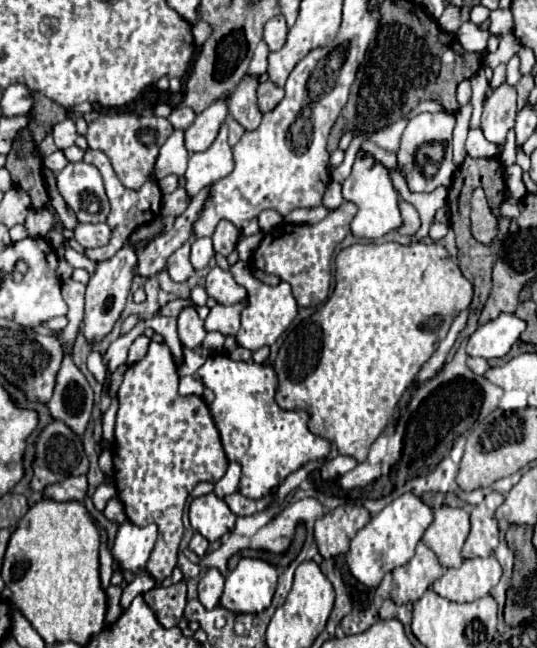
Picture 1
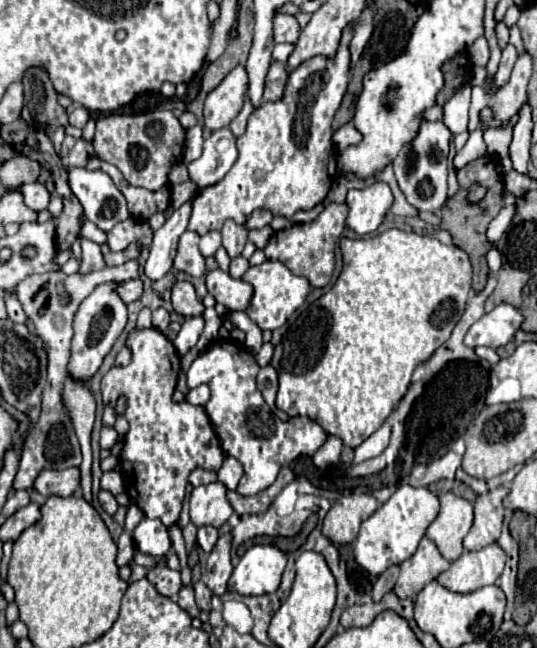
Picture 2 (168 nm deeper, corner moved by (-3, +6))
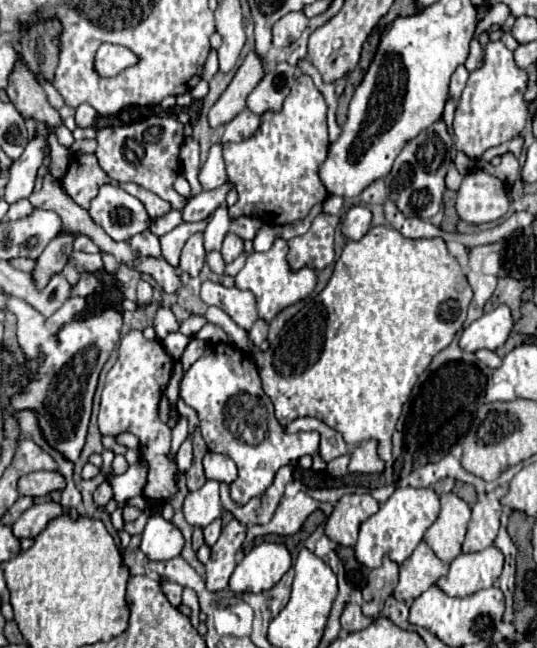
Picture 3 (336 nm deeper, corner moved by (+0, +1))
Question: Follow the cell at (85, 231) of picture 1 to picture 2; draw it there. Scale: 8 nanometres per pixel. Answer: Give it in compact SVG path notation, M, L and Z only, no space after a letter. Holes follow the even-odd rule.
M130 218L126 222L116 224L112 232L108 232L108 246L112 248L112 252L126 250L130 244L150 246L152 234L154 232L148 222L138 222L136 218Z

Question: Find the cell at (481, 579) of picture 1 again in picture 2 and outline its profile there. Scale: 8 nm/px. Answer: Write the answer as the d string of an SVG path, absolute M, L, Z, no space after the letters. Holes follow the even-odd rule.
M498 544L484 546L478 552L464 552L458 560L450 564L436 580L452 592L474 592L482 586L494 584L502 574L506 562L506 552Z

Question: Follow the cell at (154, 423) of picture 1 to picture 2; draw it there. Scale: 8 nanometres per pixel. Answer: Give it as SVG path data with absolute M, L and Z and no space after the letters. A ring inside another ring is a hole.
M132 328L126 338L126 346L132 352L132 360L126 366L112 366L102 378L102 400L106 404L116 404L118 398L126 398L124 418L130 422L130 430L124 438L124 448L120 454L120 472L128 494L134 494L134 502L146 514L146 518L160 518L166 526L178 522L178 514L184 500L184 488L188 476L194 468L218 470L224 462L224 452L214 434L214 428L200 406L192 406L186 400L174 402L172 394L176 388L176 378L180 372L180 356L174 344L156 328Z

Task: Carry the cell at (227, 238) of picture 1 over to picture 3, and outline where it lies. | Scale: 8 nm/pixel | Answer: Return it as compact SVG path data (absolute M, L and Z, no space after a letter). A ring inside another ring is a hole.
M227 233L225 241L223 241L223 249L221 249L221 255L223 255L225 263L231 263L241 253L243 253L243 239L235 233Z

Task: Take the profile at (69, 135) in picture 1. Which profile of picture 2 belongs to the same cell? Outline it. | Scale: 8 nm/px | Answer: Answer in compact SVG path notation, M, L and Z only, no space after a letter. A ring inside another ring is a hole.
M82 106L76 108L76 110L70 114L70 124L76 126L76 128L84 128L88 120L90 120L90 110L86 110L86 108L82 108Z

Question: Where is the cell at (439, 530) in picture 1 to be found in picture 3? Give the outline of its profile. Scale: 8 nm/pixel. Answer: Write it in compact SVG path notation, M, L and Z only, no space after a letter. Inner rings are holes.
M453 493L441 495L441 513L425 531L425 543L443 563L451 563L461 553L461 543L471 519L471 507Z

